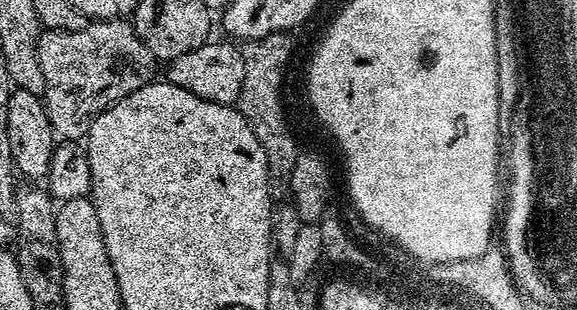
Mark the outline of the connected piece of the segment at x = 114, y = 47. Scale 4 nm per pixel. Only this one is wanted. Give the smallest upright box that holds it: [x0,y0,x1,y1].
[37,18,155,142]

